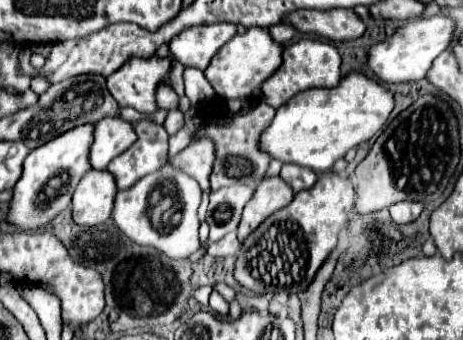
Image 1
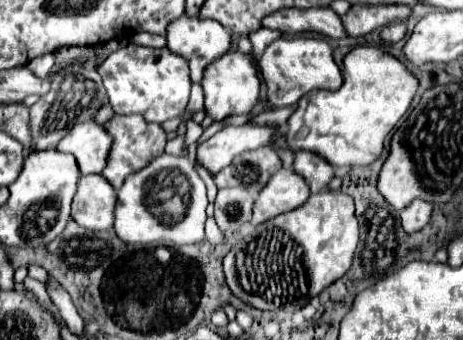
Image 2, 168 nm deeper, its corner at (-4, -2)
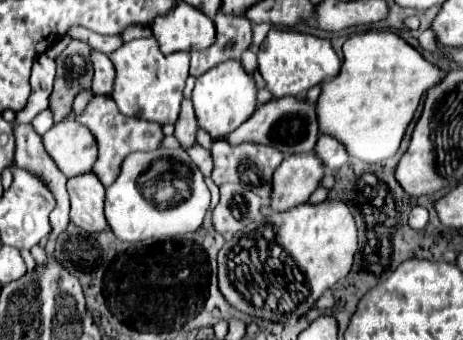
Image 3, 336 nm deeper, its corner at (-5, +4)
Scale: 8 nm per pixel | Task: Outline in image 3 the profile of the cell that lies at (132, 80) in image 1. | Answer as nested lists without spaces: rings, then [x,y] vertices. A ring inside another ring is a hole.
[[[149,37],[123,43],[109,55],[109,59],[113,61],[117,71],[111,97],[123,115],[155,121],[159,125],[177,121],[183,101],[183,87],[189,77],[189,53],[163,55],[159,51],[159,43]]]

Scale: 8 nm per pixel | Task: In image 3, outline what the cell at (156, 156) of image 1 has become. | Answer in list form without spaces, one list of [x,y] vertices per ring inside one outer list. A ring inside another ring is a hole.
[[[93,95],[93,99],[87,103],[85,111],[81,113],[81,117],[77,121],[95,135],[95,141],[99,147],[99,157],[93,163],[91,171],[99,177],[99,181],[103,185],[111,185],[111,181],[115,181],[115,177],[119,175],[119,165],[121,165],[123,157],[127,157],[133,151],[157,149],[163,139],[161,125],[143,121],[143,119],[135,119],[135,117],[125,117],[123,113],[119,113],[115,101],[107,95]]]

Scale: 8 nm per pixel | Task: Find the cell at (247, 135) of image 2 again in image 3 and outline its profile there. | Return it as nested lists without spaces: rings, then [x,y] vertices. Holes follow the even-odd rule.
[[[281,97],[281,99],[271,99],[269,103],[263,103],[255,109],[255,113],[239,127],[231,137],[225,137],[231,141],[231,145],[237,145],[237,141],[255,141],[263,145],[271,145],[285,153],[285,157],[295,155],[295,153],[311,153],[315,149],[315,143],[319,139],[319,123],[317,123],[317,113],[315,105],[311,107],[309,101],[305,99],[295,99],[295,97]]]

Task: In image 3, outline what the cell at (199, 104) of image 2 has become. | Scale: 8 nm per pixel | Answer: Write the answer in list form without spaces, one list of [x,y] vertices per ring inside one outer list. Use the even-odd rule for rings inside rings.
[[[183,101],[181,105],[181,113],[179,113],[179,119],[175,123],[175,137],[177,141],[181,143],[183,149],[189,149],[197,143],[195,139],[195,133],[197,133],[197,121],[195,121],[195,111],[191,109],[191,101]]]

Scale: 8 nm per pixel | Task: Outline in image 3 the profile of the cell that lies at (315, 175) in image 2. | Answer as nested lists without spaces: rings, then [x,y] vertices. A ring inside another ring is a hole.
[[[327,133],[319,135],[315,151],[321,157],[321,161],[325,163],[325,167],[329,167],[331,171],[343,167],[349,161],[349,153],[347,153],[345,145],[339,139],[335,139],[335,137],[327,135]]]

